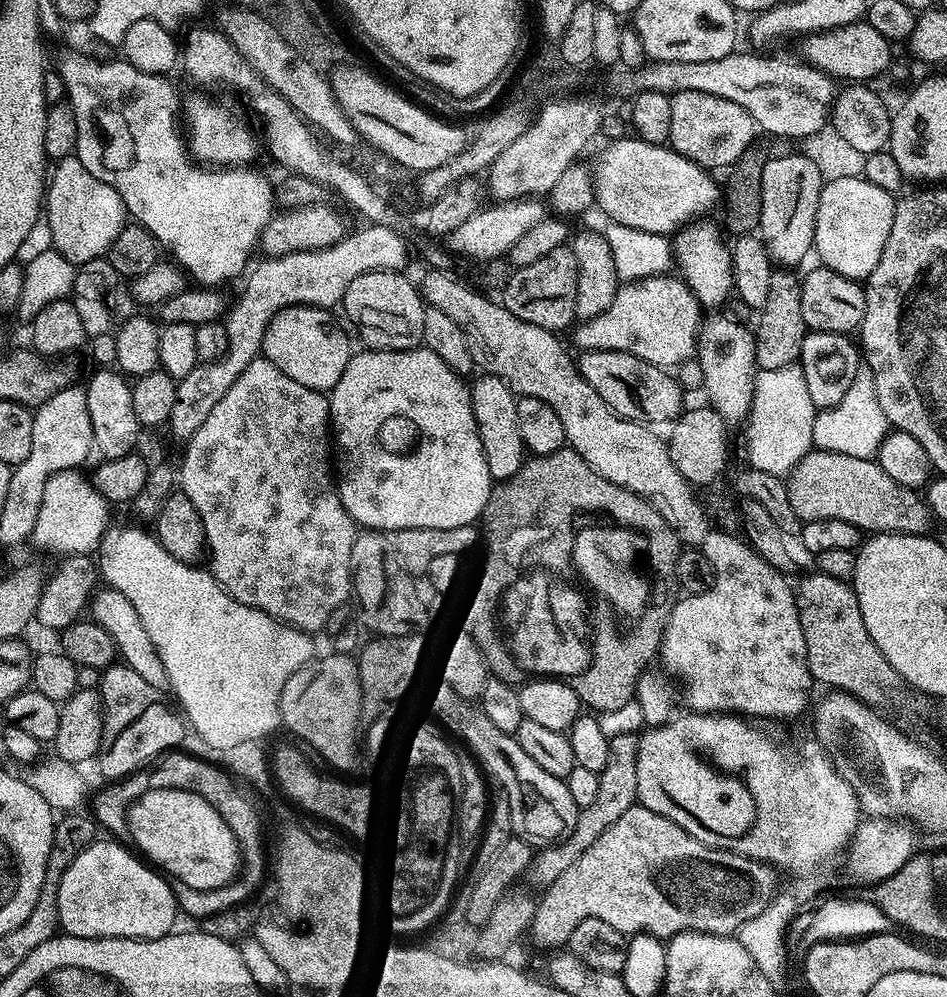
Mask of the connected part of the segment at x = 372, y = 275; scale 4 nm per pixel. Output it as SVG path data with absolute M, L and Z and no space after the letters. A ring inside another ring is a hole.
M399 271L366 272L350 282L342 307L360 335L361 345L377 352L401 352L421 347L424 339L424 297Z

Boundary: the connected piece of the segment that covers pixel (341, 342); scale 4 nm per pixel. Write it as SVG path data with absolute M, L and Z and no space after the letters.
M297 306L284 308L270 322L264 335L263 359L274 362L282 374L294 378L301 386L310 386L315 392L331 393L332 387L342 378L342 370L350 362L354 347L338 321L327 308Z

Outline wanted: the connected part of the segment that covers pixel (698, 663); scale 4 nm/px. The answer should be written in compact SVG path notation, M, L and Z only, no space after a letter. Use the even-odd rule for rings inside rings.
M710 530L706 534L706 542L702 546L702 551L716 571L716 580L712 584L712 589L708 592L698 592L685 595L676 601L673 610L669 615L667 627L662 637L662 660L670 667L681 672L689 680L688 692L695 711L700 714L741 714L746 718L756 718L752 716L796 716L808 704L808 691L814 688L814 681L808 669L808 655L806 654L806 638L802 634L802 622L800 621L800 609L798 607L798 597L793 585L788 585L785 573L779 568L775 568L770 562L762 559L747 539L739 535L731 536L728 532L716 532Z

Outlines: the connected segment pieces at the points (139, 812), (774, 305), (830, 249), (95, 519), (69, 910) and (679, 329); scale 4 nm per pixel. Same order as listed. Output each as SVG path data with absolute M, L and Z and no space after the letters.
M150 788L133 801L128 824L131 843L136 843L135 847L177 885L185 884L185 889L194 892L207 892L237 879L232 836L220 817L220 809L206 802L206 798L186 790Z
M780 266L770 274L770 291L766 297L766 306L758 309L760 316L756 320L756 328L754 327L754 339L756 341L756 366L759 371L766 370L782 370L786 366L797 363L800 359L800 351L802 350L802 342L806 335L806 329L802 322L802 290L800 289L801 277L795 276L795 271L789 270L787 267Z
M861 177L841 178L825 183L816 215L814 252L815 255L820 255L819 263L851 280L867 281L868 275L874 270L874 266L878 266L878 258L882 258L886 238L890 238L890 226L894 226L895 209L896 200L893 193L878 190L878 186L874 186L870 181Z
M73 470L70 472L59 472L51 476L46 482L46 488L43 491L41 509L38 510L38 519L35 522L32 531L32 540L44 548L52 550L66 550L68 554L74 556L88 556L95 553L103 540L104 533L107 531L109 501L93 485L80 476L80 472Z
M112 838L100 839L93 839L91 844L83 845L77 851L80 853L61 874L60 885L55 885L59 927L69 936L91 940L103 936L153 940L169 935L177 927L178 915L177 893L172 892L173 885L135 851L127 852L123 843Z
M665 274L624 282L604 313L579 325L577 349L585 352L618 350L668 370L671 364L683 365L697 355L702 330L700 311L700 301L679 275Z

